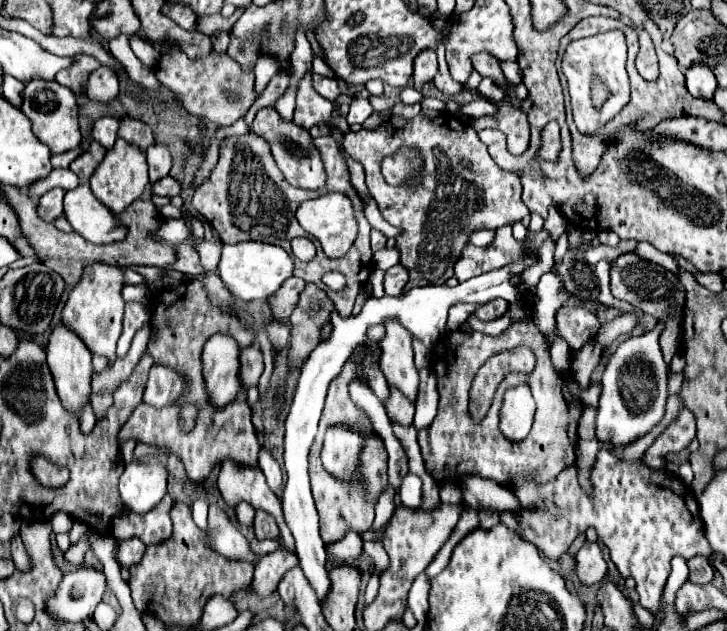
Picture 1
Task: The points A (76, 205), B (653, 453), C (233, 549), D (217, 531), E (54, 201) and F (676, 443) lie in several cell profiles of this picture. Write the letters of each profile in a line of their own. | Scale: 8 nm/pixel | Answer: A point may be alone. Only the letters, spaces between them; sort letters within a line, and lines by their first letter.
A
B F
C D
E

